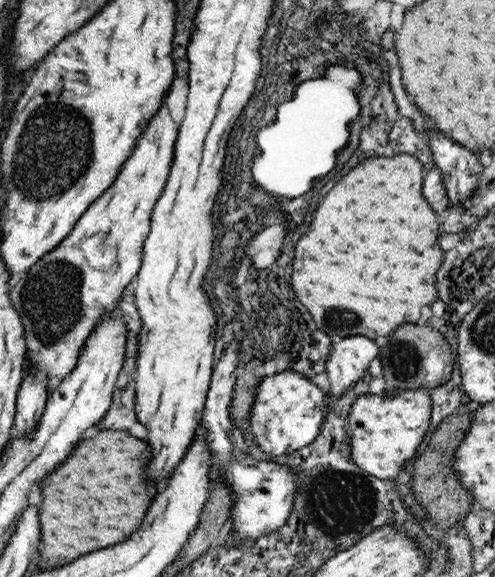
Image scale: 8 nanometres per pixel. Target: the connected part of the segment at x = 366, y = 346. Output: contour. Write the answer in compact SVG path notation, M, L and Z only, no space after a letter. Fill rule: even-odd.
M351 336L333 344L326 362L325 378L332 398L343 396L349 388L364 378L379 348L365 336Z

